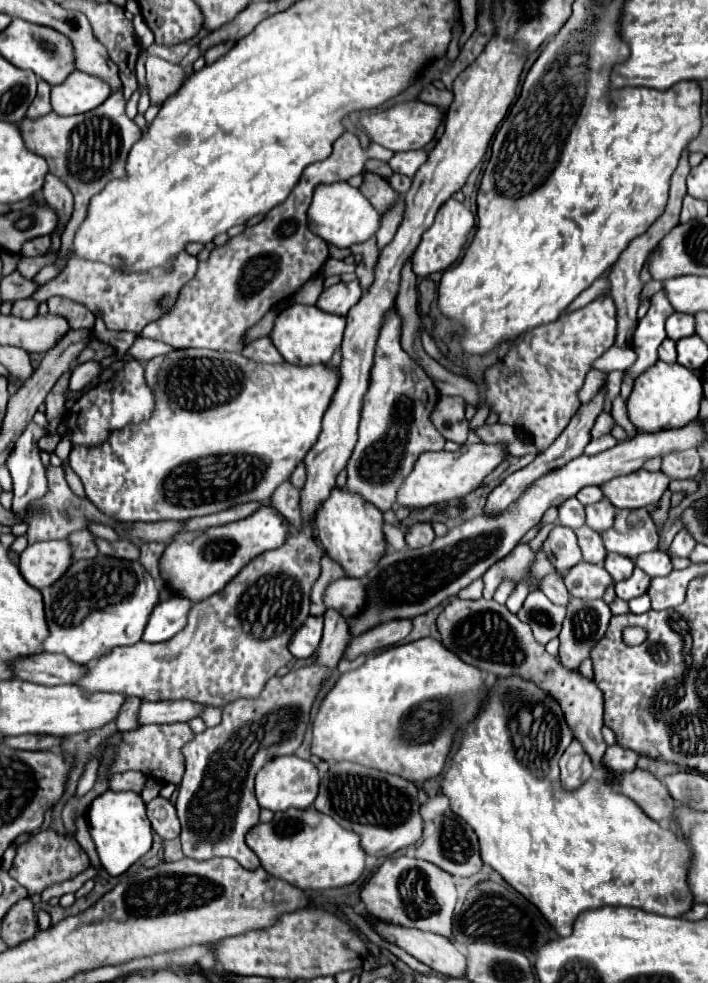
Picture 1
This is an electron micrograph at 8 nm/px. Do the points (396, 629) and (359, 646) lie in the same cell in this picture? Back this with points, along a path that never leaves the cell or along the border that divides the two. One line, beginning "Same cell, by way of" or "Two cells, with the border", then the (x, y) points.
Same cell, by way of (377, 633)

